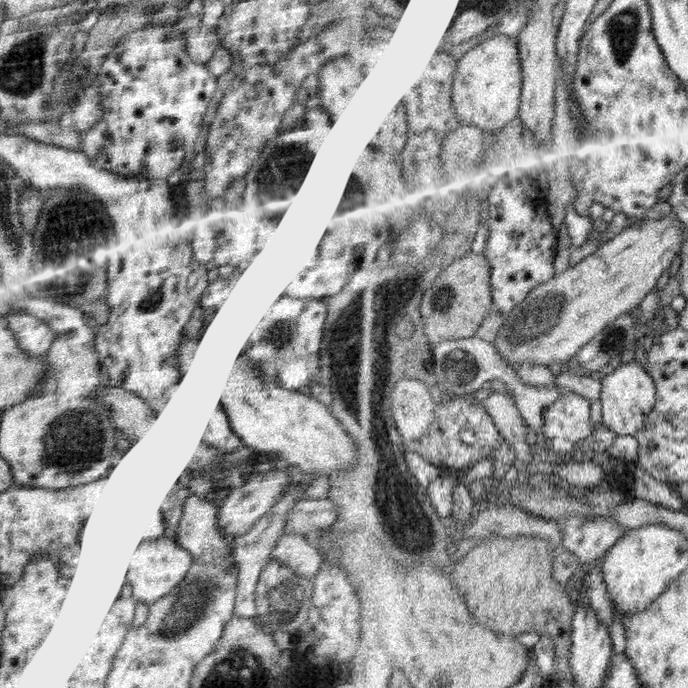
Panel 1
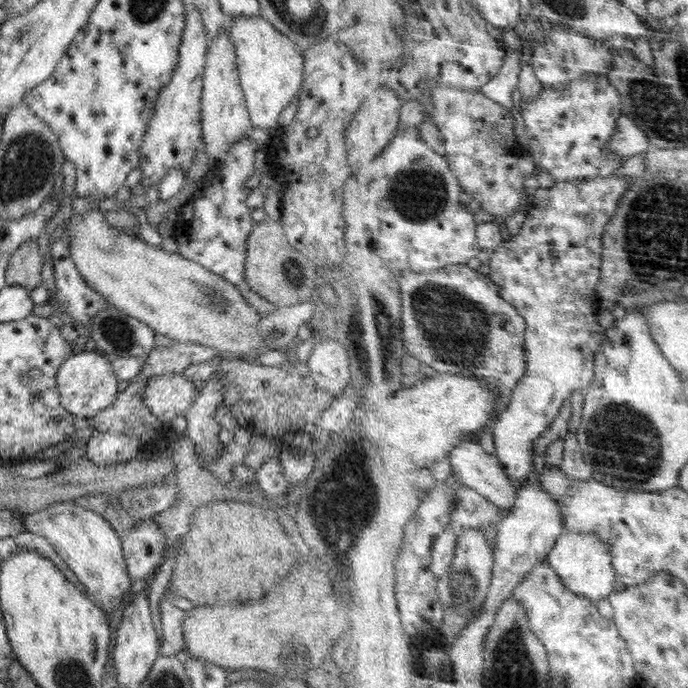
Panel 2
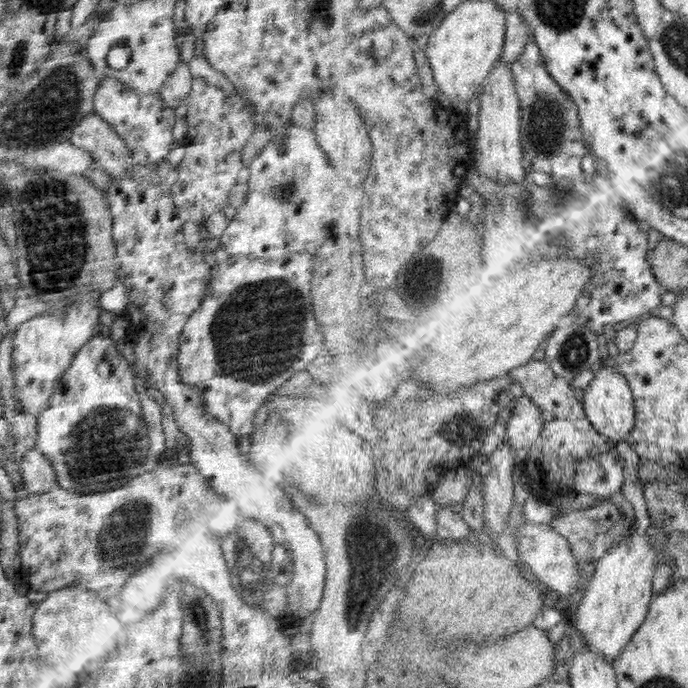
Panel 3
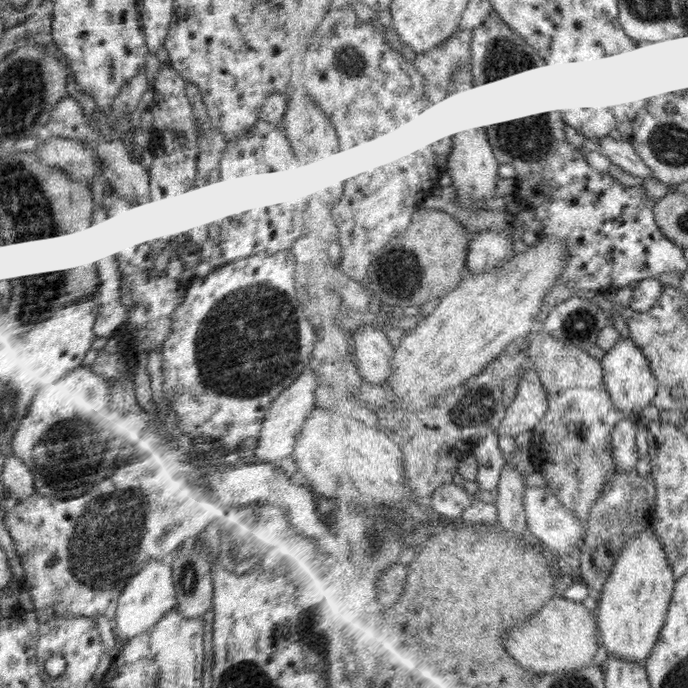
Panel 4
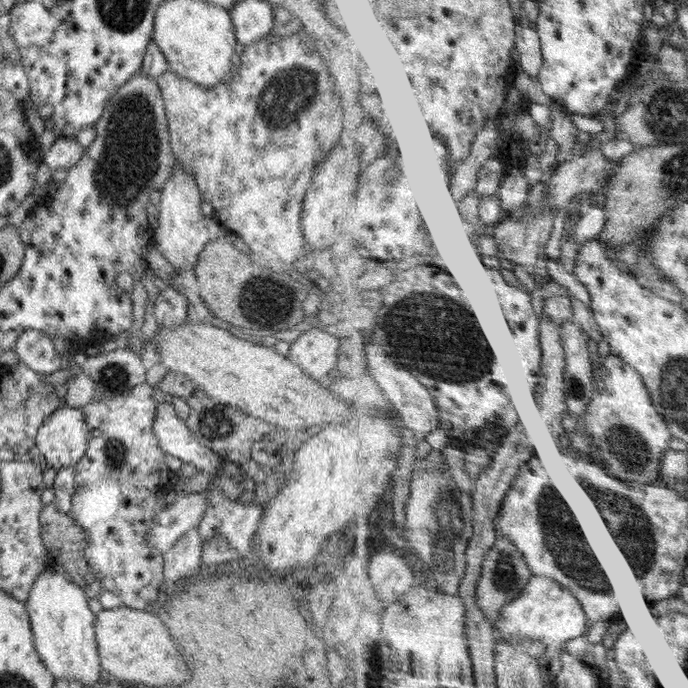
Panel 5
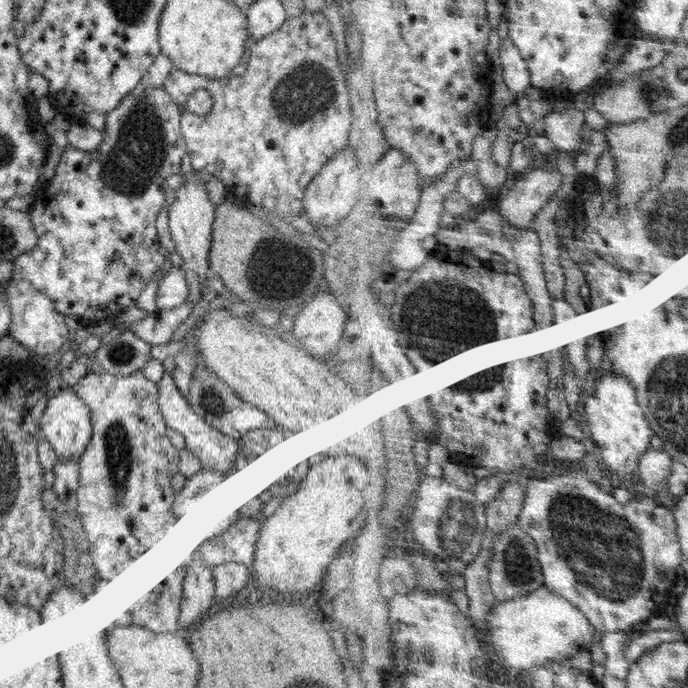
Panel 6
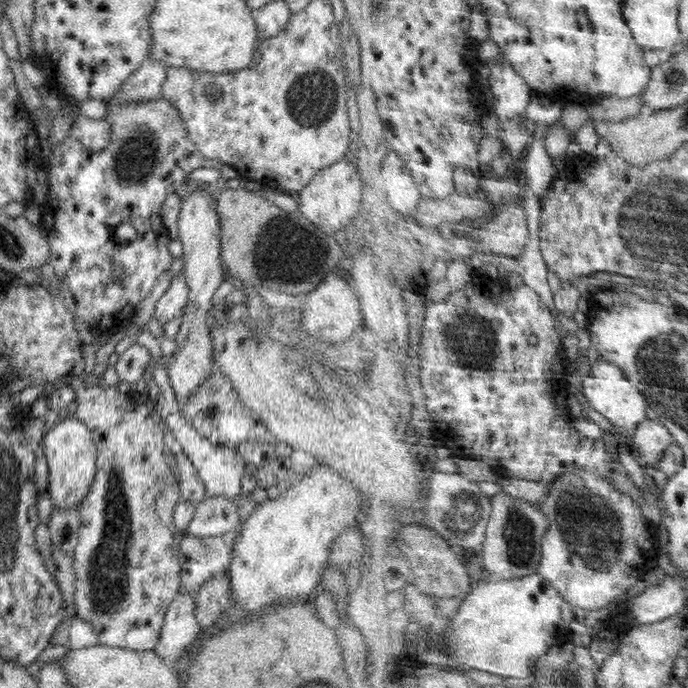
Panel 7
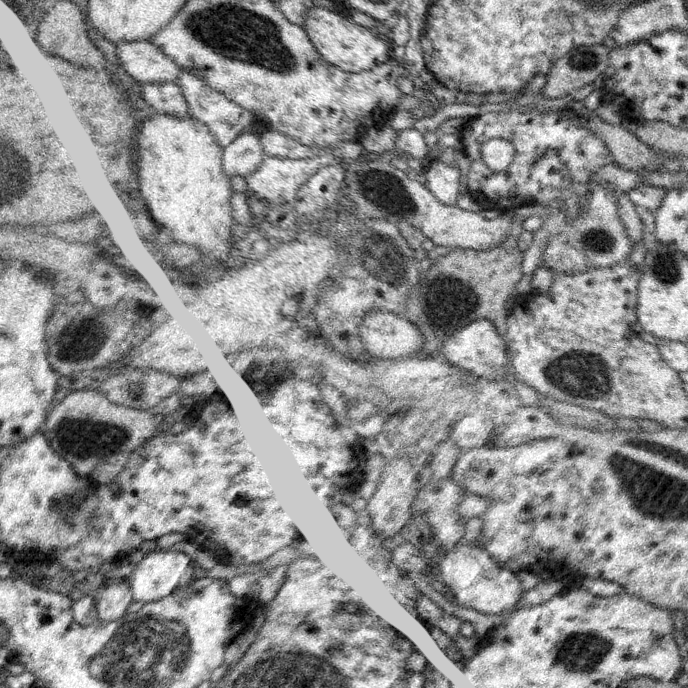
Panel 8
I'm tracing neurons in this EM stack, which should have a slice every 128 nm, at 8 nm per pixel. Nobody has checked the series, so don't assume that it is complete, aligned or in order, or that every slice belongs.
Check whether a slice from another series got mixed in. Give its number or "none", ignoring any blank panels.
none

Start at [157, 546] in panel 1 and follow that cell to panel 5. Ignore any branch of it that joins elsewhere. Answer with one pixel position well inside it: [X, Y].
[547, 612]

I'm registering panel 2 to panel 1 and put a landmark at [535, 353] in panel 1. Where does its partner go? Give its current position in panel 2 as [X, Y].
[199, 323]

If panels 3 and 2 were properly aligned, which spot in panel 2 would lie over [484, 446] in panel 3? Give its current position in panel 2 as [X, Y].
[219, 418]

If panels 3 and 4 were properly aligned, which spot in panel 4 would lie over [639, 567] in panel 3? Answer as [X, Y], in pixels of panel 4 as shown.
[656, 539]

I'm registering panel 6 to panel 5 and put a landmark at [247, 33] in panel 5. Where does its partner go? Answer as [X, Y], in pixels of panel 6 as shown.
[268, 27]

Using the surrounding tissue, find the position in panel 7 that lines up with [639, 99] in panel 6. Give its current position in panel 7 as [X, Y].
[633, 99]

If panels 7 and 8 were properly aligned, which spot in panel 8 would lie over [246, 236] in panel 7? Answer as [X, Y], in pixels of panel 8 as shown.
[466, 275]

